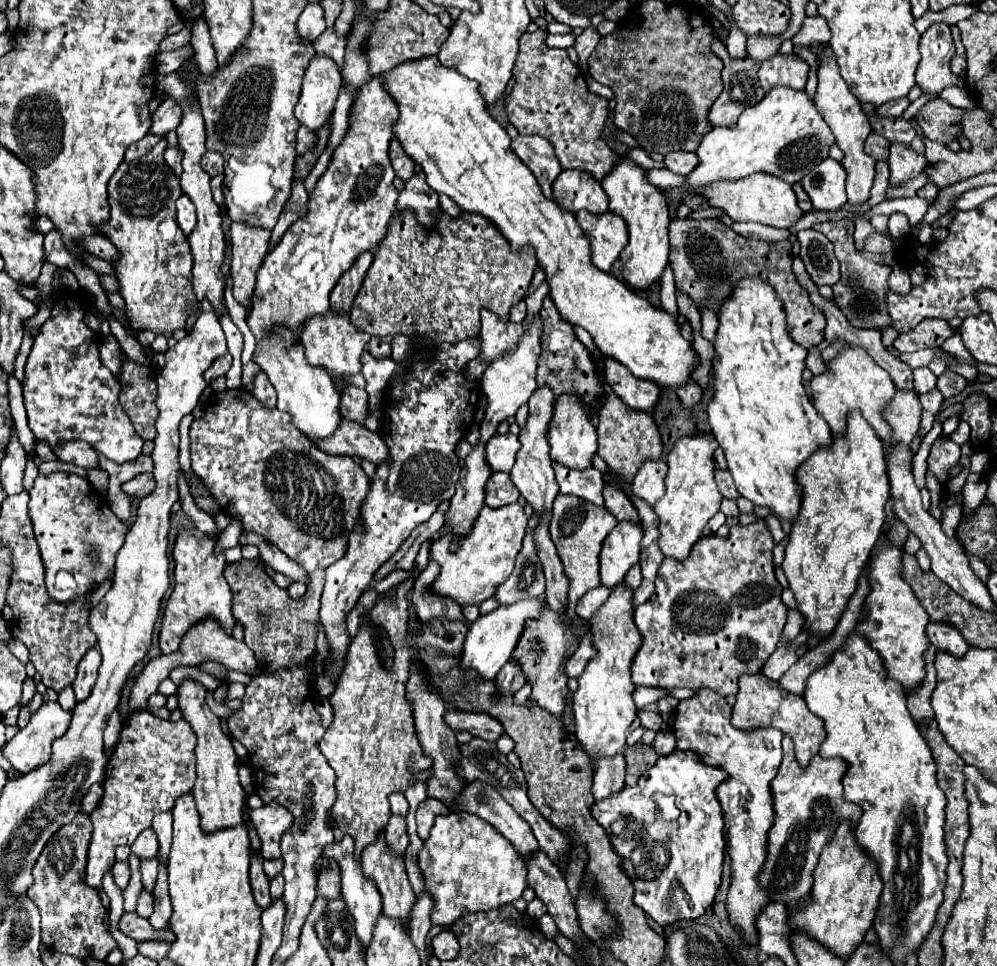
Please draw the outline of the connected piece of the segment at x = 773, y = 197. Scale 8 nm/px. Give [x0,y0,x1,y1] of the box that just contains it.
[706,176,802,228]

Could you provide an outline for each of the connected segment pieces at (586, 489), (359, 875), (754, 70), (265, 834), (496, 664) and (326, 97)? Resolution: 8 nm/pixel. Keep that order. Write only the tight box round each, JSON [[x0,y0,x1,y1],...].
[[554,464,604,508],[324,836,382,948],[708,42,764,128],[250,802,294,858],[460,598,544,682],[294,56,342,134]]

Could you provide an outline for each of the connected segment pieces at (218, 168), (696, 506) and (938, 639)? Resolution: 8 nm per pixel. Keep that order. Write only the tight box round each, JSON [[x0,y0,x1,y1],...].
[[202,152,224,176],[654,434,722,562],[926,622,968,656]]

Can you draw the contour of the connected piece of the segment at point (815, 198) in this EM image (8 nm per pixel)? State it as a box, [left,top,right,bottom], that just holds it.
[802,158,846,210]

